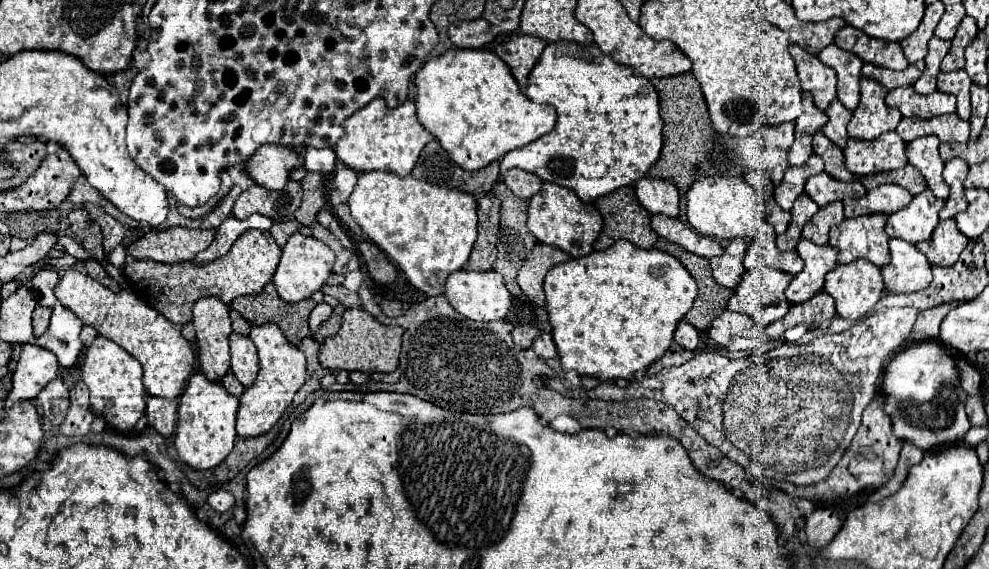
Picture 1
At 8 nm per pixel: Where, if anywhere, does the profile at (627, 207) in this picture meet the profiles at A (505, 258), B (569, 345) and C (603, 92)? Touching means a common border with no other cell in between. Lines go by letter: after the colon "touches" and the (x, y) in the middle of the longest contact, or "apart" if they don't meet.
A: apart
B: touches (628, 241)
C: touches (612, 191)

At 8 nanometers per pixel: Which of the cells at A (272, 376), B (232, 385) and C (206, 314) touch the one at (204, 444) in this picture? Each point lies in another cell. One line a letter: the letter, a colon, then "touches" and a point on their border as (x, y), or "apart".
A: touches (235, 418)
B: touches (228, 390)
C: touches (206, 376)

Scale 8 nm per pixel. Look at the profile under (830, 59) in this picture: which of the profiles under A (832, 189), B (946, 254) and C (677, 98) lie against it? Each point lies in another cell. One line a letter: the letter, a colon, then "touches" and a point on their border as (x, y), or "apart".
A: apart
B: apart
C: apart

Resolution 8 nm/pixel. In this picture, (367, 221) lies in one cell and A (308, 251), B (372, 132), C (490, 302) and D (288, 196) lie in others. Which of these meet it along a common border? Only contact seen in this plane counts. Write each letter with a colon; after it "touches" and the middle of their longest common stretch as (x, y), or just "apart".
A: apart
B: touches (385, 171)
C: touches (447, 277)
D: apart

